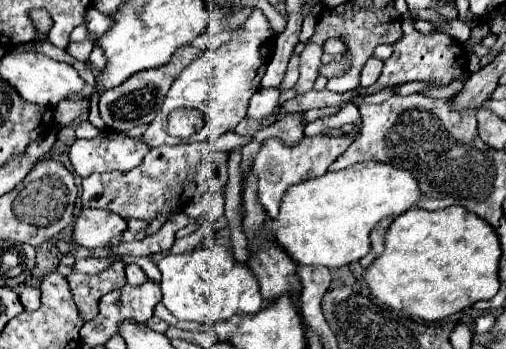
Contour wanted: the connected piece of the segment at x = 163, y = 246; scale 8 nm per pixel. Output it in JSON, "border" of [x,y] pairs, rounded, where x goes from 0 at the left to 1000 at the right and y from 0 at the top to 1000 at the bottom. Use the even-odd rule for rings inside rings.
{"border":[[[356,607],[356,613],[348,613],[340,630],[332,630],[332,636],[316,653],[316,665],[308,665],[308,670],[285,682],[285,688],[255,696],[239,693],[233,702],[225,702],[213,734],[292,739],[292,734],[300,734],[300,728],[308,728],[308,722],[332,722],[332,716],[340,711],[340,699],[344,699],[344,670],[348,670],[356,653],[372,648],[372,642],[375,642],[375,625],[372,625],[364,607]]]}

